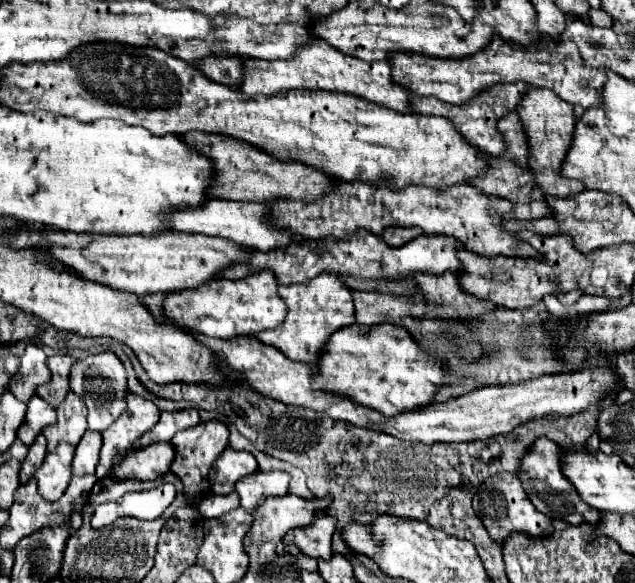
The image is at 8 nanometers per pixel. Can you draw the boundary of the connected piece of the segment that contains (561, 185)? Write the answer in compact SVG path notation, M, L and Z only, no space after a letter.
M530 88L530 92L518 104L516 112L520 114L520 120L522 120L526 134L528 134L530 168L534 170L536 184L544 190L544 194L550 194L556 198L566 198L566 196L574 196L574 194L582 192L584 190L582 182L570 180L570 178L562 176L562 172L560 172L560 166L562 166L566 152L572 144L572 132L574 132L574 124L576 124L576 118L572 114L572 106L558 96L552 96L550 90Z

